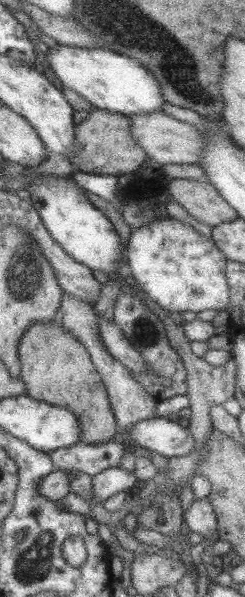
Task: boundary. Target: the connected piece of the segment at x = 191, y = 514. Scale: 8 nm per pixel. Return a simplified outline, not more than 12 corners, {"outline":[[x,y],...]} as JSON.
{"outline":[[206,497],[194,500],[182,516],[186,533],[207,540],[217,519]]}

